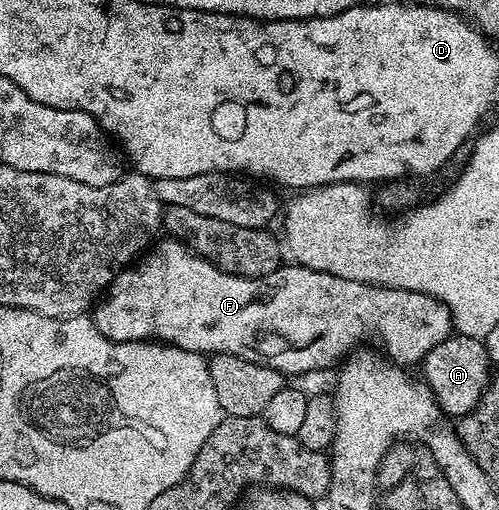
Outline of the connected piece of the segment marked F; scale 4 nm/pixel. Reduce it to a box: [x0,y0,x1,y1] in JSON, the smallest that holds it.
[94,237,453,377]

